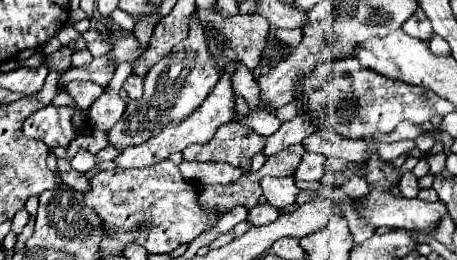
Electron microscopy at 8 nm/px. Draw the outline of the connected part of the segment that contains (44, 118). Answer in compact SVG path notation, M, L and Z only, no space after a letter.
M48 105L36 113L32 113L24 121L24 135L30 139L44 141L48 147L68 147L68 143L78 135L70 117L70 107L54 107Z

